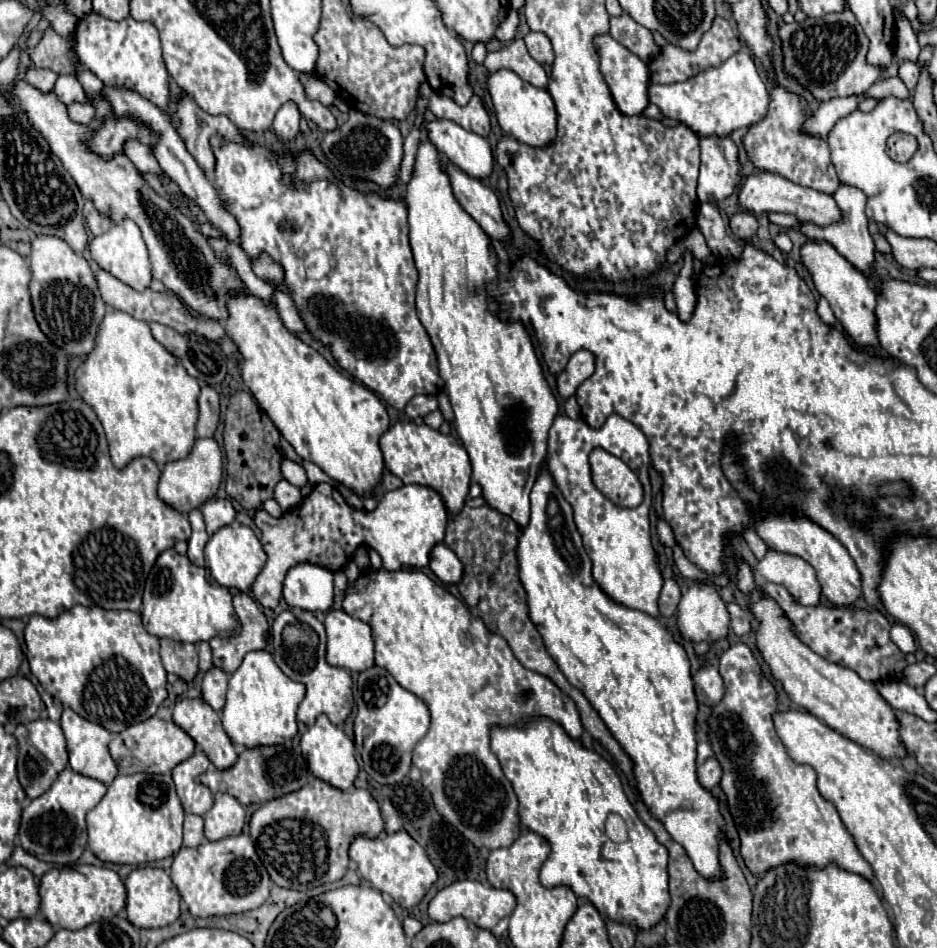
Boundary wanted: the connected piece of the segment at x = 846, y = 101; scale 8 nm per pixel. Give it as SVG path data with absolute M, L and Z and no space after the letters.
M850 95L850 97L836 97L836 99L830 99L826 103L822 103L810 119L806 119L804 123L804 129L808 133L814 133L814 135L822 135L826 137L828 131L834 127L834 123L840 119L840 117L846 117L850 115L860 101L864 101L866 95Z

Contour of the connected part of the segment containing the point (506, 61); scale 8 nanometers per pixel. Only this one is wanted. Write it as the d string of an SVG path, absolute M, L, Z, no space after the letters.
M516 37L508 47L496 53L488 53L484 59L484 67L488 73L496 73L500 69L512 69L520 79L532 83L534 87L540 89L548 87L548 77L544 67L528 55L524 40L520 37Z

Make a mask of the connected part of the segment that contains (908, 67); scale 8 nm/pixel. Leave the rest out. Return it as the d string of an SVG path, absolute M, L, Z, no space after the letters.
M902 61L900 63L900 69L898 69L898 77L904 81L904 85L914 91L916 83L918 83L918 77L920 77L920 67L912 61Z

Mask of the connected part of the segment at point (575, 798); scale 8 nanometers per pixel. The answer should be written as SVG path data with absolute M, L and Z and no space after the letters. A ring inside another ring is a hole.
M538 717L530 719L522 729L518 727L494 727L492 733L492 751L498 757L504 775L514 787L518 795L520 819L522 827L536 831L546 837L552 845L552 855L540 869L540 883L544 887L570 887L576 897L590 901L602 917L608 921L624 923L636 929L650 929L662 921L666 909L670 905L668 895L668 851L662 843L656 841L652 829L648 829L640 819L636 819L636 811L622 791L622 783L614 767L604 761L598 753L582 747L580 741L570 739L564 729L552 719ZM610 813L620 813L628 827L628 841L612 843L604 833L604 823Z

